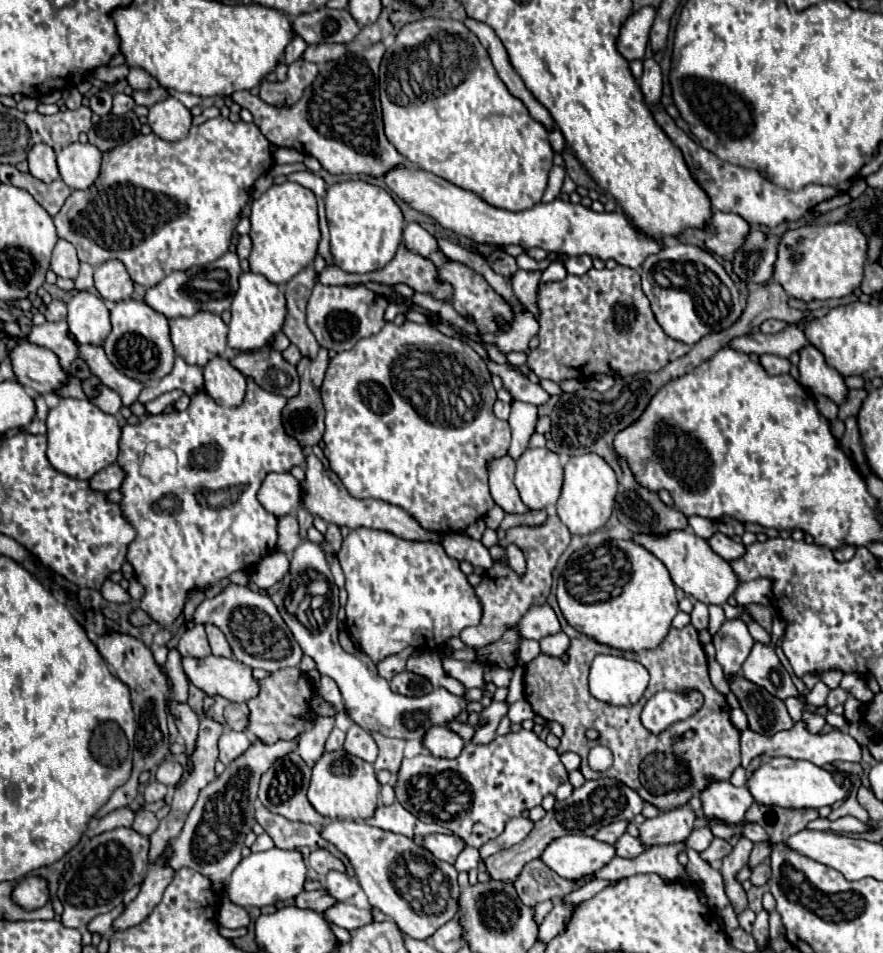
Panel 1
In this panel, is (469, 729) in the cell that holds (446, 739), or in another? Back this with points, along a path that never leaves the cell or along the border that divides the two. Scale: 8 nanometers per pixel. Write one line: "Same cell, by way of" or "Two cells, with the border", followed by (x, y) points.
Two cells, with the border (448, 726), (451, 730), (453, 730), (453, 732), (455, 732), (455, 734), (461, 736), (461, 738), (463, 738), (463, 740), (466, 743)

